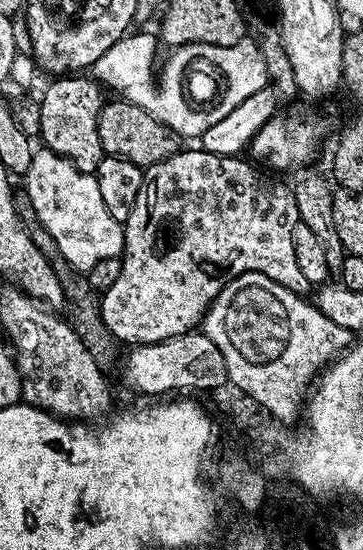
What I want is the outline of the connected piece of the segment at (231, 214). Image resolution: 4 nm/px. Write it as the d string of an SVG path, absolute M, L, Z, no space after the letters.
M196 147L196 149L187 150L186 153L178 151L173 156L168 157L167 160L150 165L144 170L145 178L143 179L143 187L139 191L139 199L135 199L135 207L131 207L131 215L123 223L125 252L121 257L119 279L115 279L115 284L106 293L100 294L103 323L107 327L107 331L111 331L111 335L117 338L118 342L125 344L126 341L126 346L129 347L150 345L151 343L159 343L163 339L171 339L175 335L183 335L196 330L202 324L209 306L212 305L213 300L217 298L219 293L223 291L225 285L237 276L247 272L262 273L269 279L273 279L275 283L289 288L293 293L305 295L308 294L307 291L310 292L309 280L303 276L303 271L295 260L295 247L291 244L293 228L299 223L297 204L295 203L295 195L292 188L288 184L284 185L281 181L272 181L268 177L268 175L270 176L268 172L262 171L256 164L250 163L248 160L245 160L246 162L240 161L241 159L237 155L221 156L215 153L208 153L201 147Z

